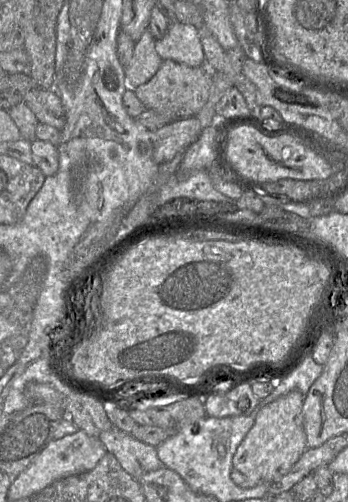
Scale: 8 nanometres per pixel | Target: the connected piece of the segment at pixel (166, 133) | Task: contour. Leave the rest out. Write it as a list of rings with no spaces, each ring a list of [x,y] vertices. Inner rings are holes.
[[[195,116],[169,123],[154,131],[153,160],[163,164],[185,150],[198,138],[202,131],[200,121]]]

